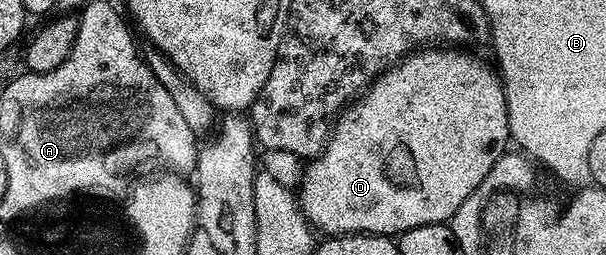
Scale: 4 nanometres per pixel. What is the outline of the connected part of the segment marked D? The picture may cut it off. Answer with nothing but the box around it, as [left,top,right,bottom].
[296,48,511,236]

